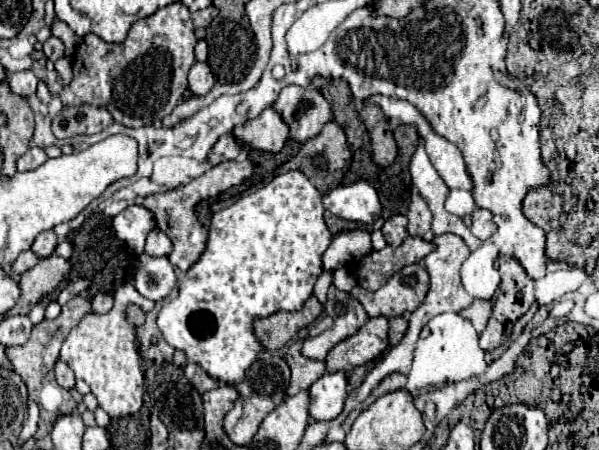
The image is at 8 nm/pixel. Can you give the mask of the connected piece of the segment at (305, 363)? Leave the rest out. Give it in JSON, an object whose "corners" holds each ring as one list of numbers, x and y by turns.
{"corners":[[286,358,286,362,288,362,290,370,292,370,290,386,286,390,288,396,298,394,300,390,308,390,310,384,314,380,318,380,326,372,324,362,318,362,318,360,310,360,310,358]]}

